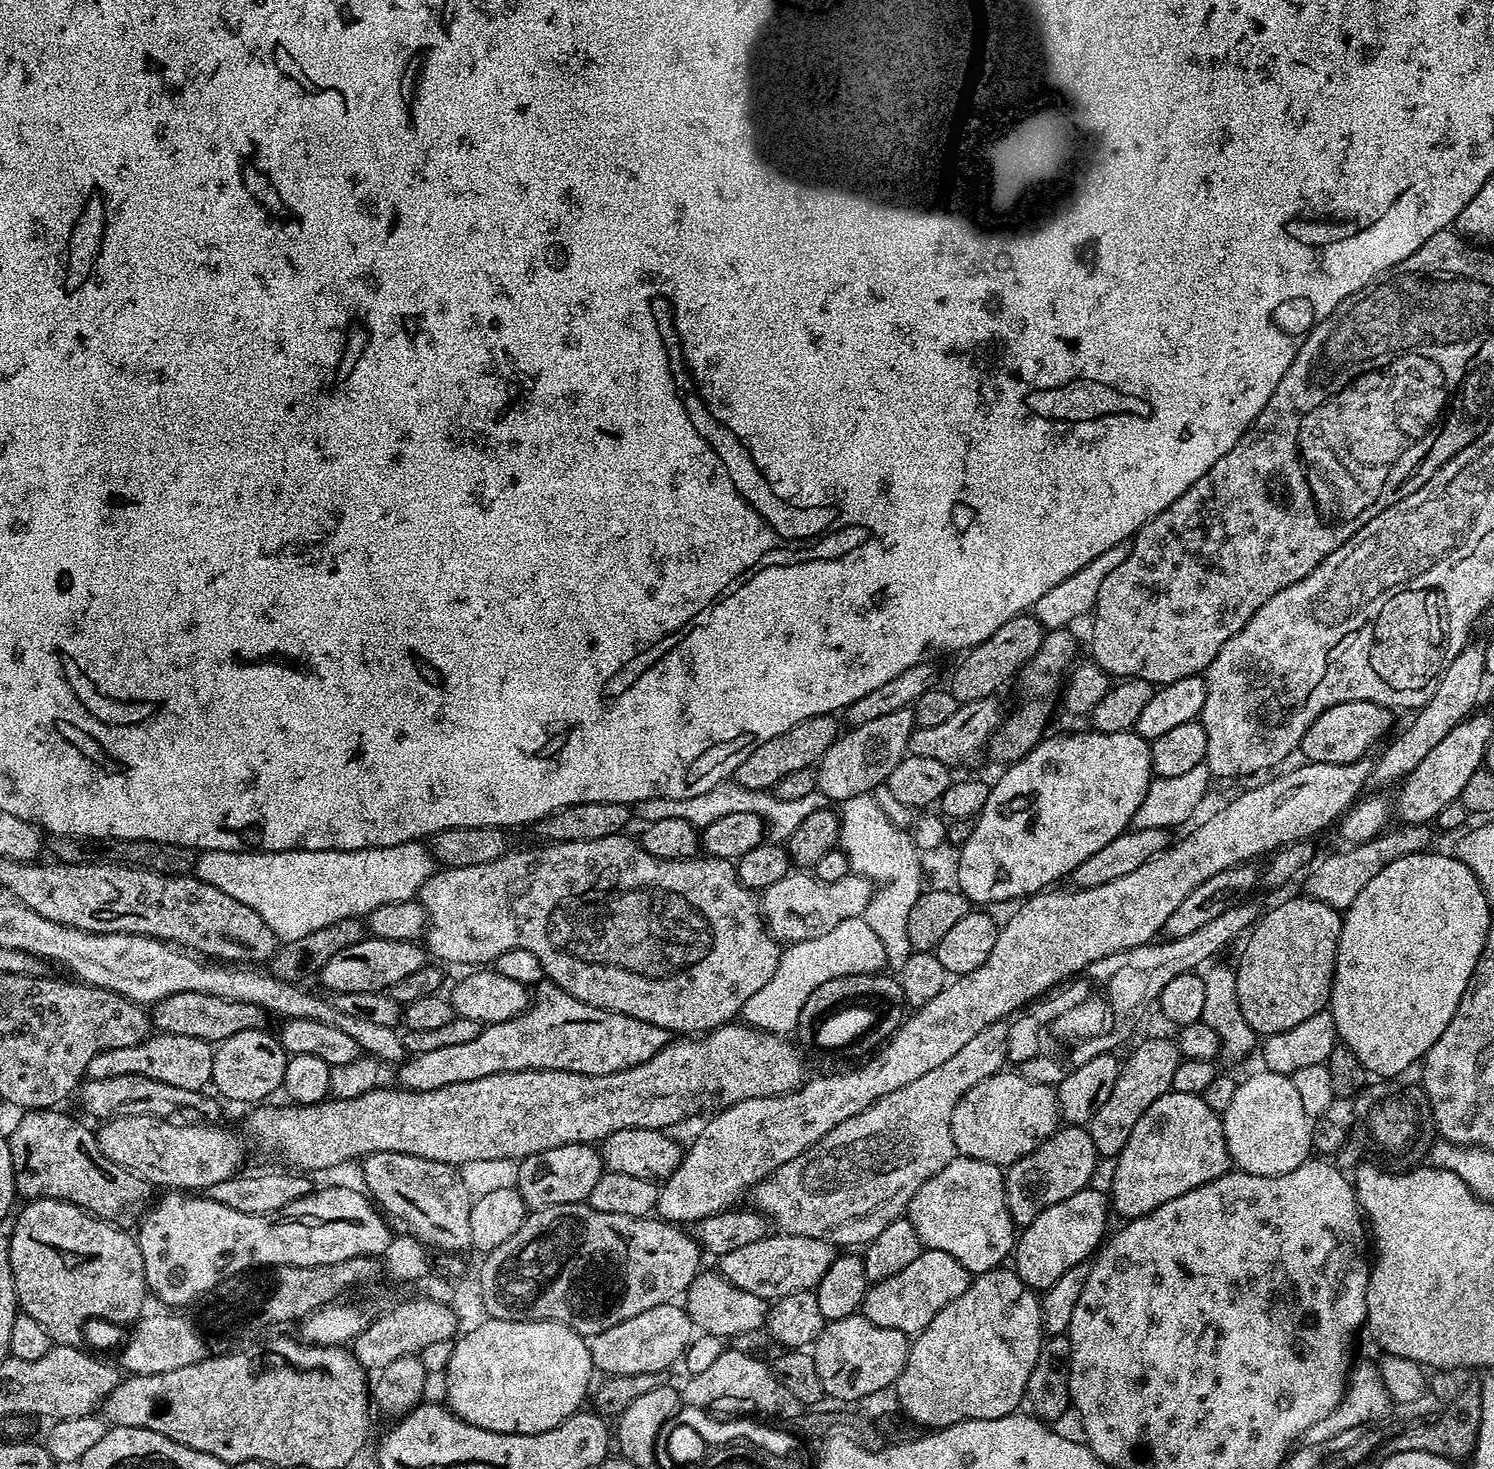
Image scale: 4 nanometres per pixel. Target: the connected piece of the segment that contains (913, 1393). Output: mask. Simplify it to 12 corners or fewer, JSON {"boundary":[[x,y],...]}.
{"boundary":[[981,1272],[908,1346],[899,1411],[928,1430],[1021,1407],[1042,1300]]}

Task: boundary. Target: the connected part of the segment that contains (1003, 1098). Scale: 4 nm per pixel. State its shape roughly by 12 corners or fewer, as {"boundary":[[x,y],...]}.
{"boundary":[[1001,1070],[954,1106],[959,1155],[1007,1166],[1058,1131],[1056,1088]]}

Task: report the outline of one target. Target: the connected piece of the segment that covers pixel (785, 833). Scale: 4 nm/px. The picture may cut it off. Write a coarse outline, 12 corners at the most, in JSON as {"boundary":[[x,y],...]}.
{"boundary":[[729,778],[685,800],[635,805],[644,824],[682,818],[702,830],[726,814],[757,812],[773,841],[825,807],[816,790],[779,800]]}

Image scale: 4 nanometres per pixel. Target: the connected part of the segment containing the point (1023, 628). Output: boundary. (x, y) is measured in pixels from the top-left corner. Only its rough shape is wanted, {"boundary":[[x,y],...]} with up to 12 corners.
{"boundary":[[1021,614],[967,649],[950,690],[961,704],[995,697],[1046,635]]}

